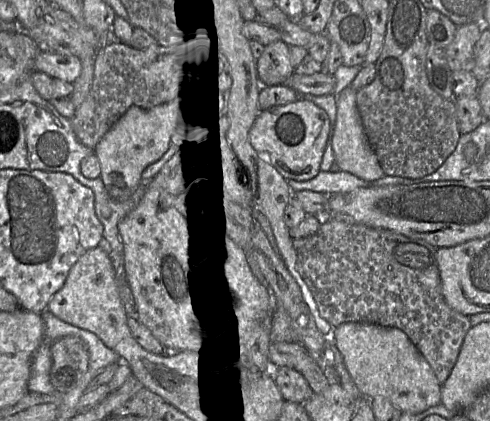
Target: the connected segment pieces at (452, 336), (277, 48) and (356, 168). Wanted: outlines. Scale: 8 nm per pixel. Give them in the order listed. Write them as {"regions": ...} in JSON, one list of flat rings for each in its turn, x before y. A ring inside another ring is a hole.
{"regions":[[[329,219,297,250,296,267,313,295,320,316,334,328,346,322,363,322,402,330,427,360,438,382,443,384,472,325,469,316,452,309,442,295,436,250,421,239,392,230]],[[282,40,265,46,256,61,256,69,261,87,285,84,294,71,289,46]],[[345,87,337,96,337,114,332,135,332,150,340,170,349,172,363,180,374,181,385,176,378,158,365,135,361,116,356,103,357,91]]]}

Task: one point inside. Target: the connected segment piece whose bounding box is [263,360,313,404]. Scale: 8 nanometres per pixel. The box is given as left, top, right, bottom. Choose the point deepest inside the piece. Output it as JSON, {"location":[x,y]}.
{"location":[293,387]}

